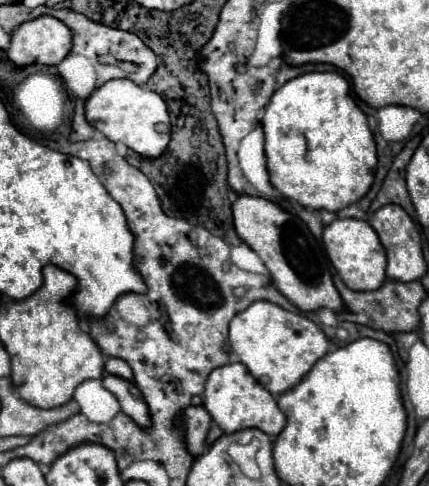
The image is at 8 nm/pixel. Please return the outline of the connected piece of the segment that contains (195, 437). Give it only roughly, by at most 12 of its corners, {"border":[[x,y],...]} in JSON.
{"border":[[204,406],[184,410],[190,454],[204,452],[212,418]]}

